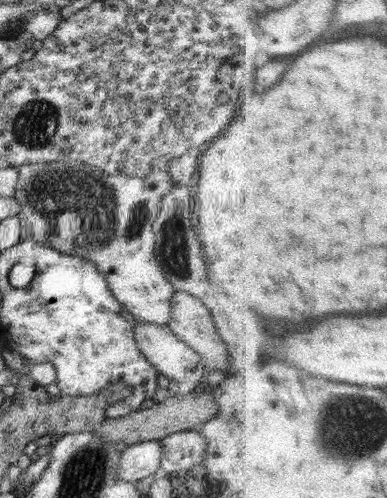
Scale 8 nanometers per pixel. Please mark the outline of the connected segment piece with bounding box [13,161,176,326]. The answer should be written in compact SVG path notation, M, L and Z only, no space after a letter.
M73 161L26 164L17 169L19 181L13 197L21 202L18 215L26 219L29 239L46 243L64 254L95 262L98 272L106 276L112 296L136 321L167 326L170 323L170 304L175 289L166 281L165 273L158 264L153 222L160 212L162 197L176 186L170 173L154 169L154 172L144 176L126 176L122 173L111 175L94 166Z

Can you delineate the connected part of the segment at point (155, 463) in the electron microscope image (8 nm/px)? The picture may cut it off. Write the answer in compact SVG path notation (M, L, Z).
M142 441L122 451L117 477L125 481L139 481L160 473L163 446L160 441Z

